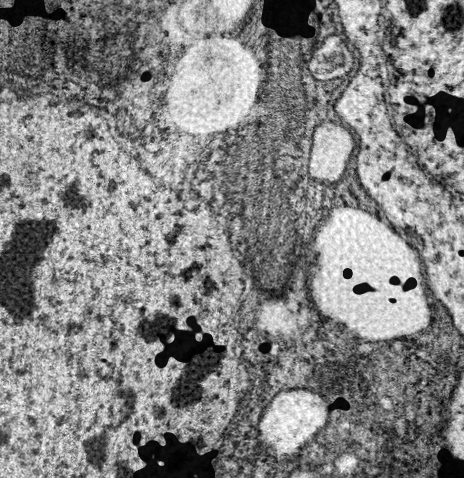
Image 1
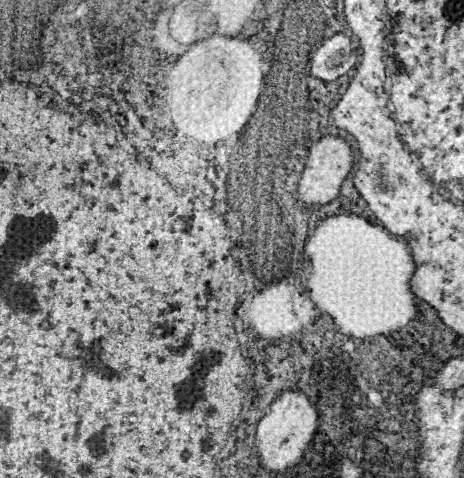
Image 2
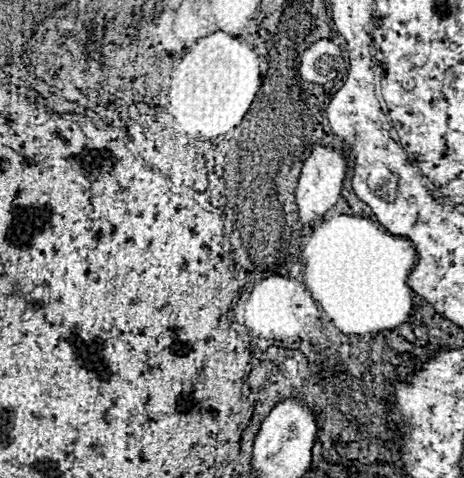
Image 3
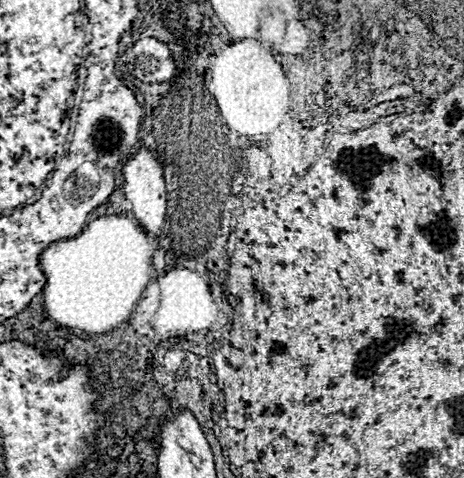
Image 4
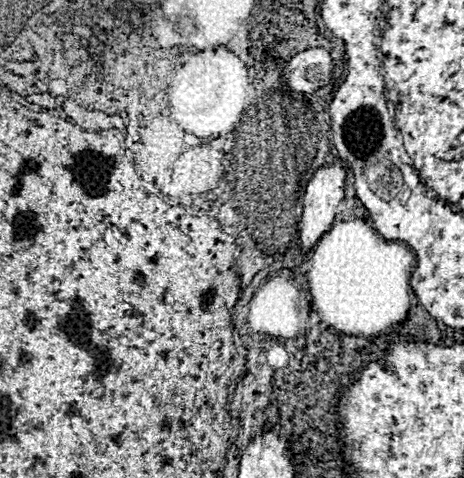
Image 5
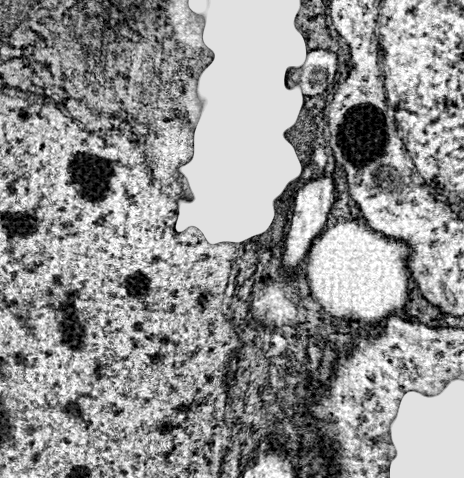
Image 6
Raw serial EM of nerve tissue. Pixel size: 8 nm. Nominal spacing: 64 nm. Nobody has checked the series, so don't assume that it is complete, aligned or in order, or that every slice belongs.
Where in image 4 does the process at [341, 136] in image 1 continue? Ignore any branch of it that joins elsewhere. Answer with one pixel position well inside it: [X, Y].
[143, 183]

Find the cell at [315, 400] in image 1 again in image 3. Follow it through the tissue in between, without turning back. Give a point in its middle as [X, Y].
[283, 449]

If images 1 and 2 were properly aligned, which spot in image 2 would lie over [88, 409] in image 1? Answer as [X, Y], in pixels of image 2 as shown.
[89, 406]

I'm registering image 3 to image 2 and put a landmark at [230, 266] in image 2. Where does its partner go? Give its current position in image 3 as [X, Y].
[228, 265]

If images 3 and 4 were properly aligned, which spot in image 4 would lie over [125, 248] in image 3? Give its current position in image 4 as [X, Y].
[339, 250]

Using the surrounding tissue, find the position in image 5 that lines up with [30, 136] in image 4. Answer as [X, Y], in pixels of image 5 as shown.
[436, 126]

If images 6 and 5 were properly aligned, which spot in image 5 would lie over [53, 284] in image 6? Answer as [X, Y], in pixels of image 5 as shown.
[59, 279]

